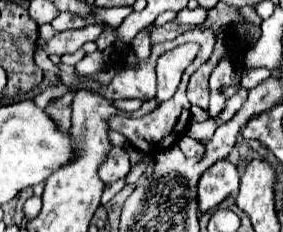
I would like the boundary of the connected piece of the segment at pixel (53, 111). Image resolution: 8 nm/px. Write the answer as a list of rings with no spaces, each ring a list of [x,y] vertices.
[[[53,99],[48,103],[47,113],[51,115],[51,119],[59,125],[61,131],[66,132],[71,126],[71,107],[58,108],[52,103]]]

